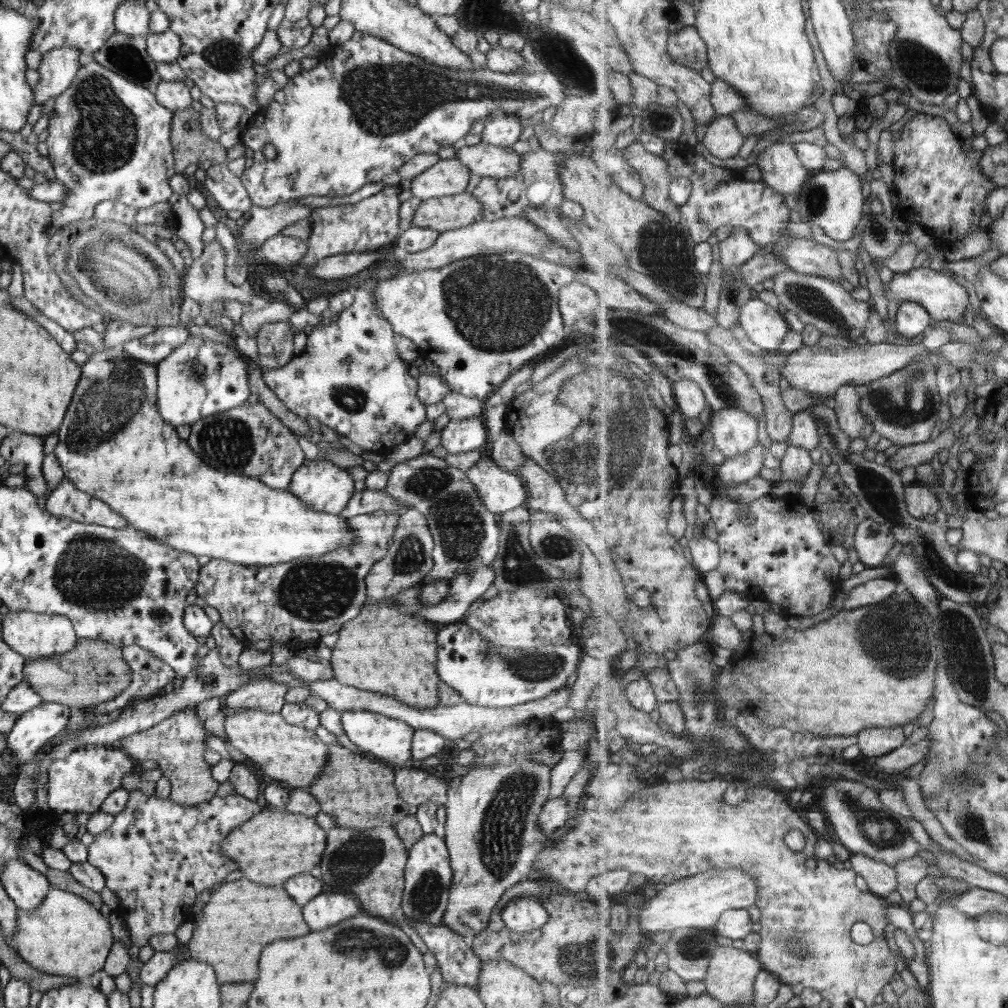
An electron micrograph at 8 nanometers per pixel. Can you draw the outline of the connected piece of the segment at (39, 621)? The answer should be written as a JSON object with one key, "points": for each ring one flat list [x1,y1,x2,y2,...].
{"points":[[22,610,8,612,2,616,2,639,13,651,18,652,25,659,50,658,52,655,63,655,76,646,76,631,72,621,66,616,40,614]]}

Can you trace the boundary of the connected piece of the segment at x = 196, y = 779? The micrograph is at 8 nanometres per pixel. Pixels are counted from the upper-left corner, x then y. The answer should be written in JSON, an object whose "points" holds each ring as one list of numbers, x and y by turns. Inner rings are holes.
{"points":[[189,707,164,718,148,730,122,737,118,740,118,745,136,761,157,761,162,776,166,776,171,782,168,798,181,805,197,805,214,797,220,786,220,783,212,778,212,766,204,759,204,752,208,748,208,735,195,709]]}

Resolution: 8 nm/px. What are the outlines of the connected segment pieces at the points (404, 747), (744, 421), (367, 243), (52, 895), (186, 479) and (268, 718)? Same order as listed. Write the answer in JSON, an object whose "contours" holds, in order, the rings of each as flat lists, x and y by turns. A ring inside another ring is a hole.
{"contours":[[[352,710,341,713,342,728,350,742,359,746,369,757,377,761,390,761,401,767,411,762,412,739,415,728,401,720,382,716,378,712,368,710]],[[742,406,715,410,712,424,716,445,727,459,749,454,760,445,759,419]],[[400,184,388,186,368,198,355,204,318,207,312,210,310,216,311,234,306,240,308,252,300,262,300,268,314,268,322,258,344,253,359,253,362,251,376,251,395,244,401,232,399,228,398,196,402,192]],[[51,887,44,903,33,912,17,908,15,949,34,969,50,975,73,977,82,982,103,971,114,945,110,922,82,897]],[[105,349,104,351,94,351,81,368,81,376,74,390,74,398,72,404,66,412,63,424,57,431,58,445,55,449,56,458,64,471,64,477,81,492,87,493,94,499,100,500,104,505,112,508,120,516,124,516,128,520,128,525,136,528,137,531,144,532,172,548,176,548,179,552,186,552,192,556,208,556,210,559,226,560,236,565,246,567,264,567,268,565,284,564,304,556,321,556,340,547,348,547,350,543,354,543,354,536,348,524,348,519,340,514,332,514,330,512,312,512,310,508,304,507,301,501,291,494,288,490,273,490,264,485,260,480,252,479,250,476,228,474,219,472,202,463,202,460,189,448,187,442,180,439,177,430,164,421,156,406,156,364,146,364,140,362,136,358,127,356,121,350]],[[260,709,229,712,224,721,228,741,236,750,252,762,260,764,265,776,288,784,291,789,305,790,328,764,328,745,316,735,315,731,288,724,281,713]]]}

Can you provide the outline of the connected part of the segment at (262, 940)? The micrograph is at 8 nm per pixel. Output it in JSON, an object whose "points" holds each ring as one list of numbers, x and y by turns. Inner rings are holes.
{"points":[[234,876,216,889,199,916,195,917,194,933,188,947,192,959,210,964,216,972,218,984,254,982,258,976,258,956,262,948,274,940,296,938,310,932,304,922,300,906,284,892,284,888,268,888,250,879]]}

